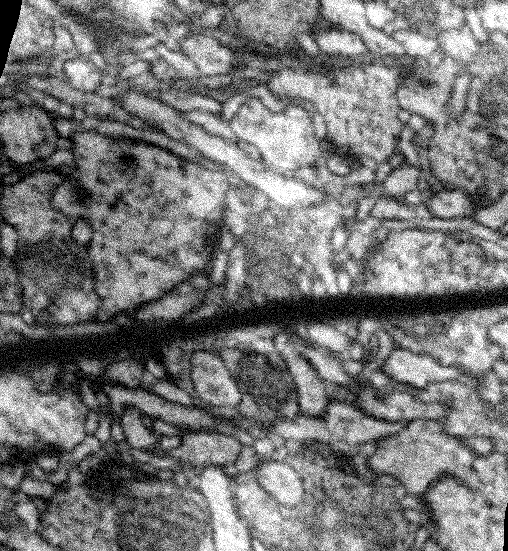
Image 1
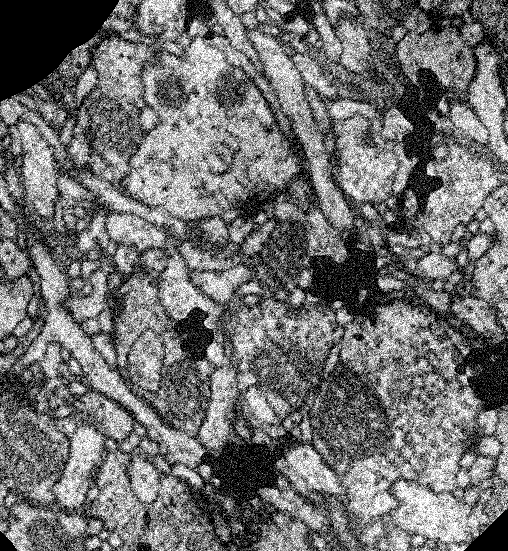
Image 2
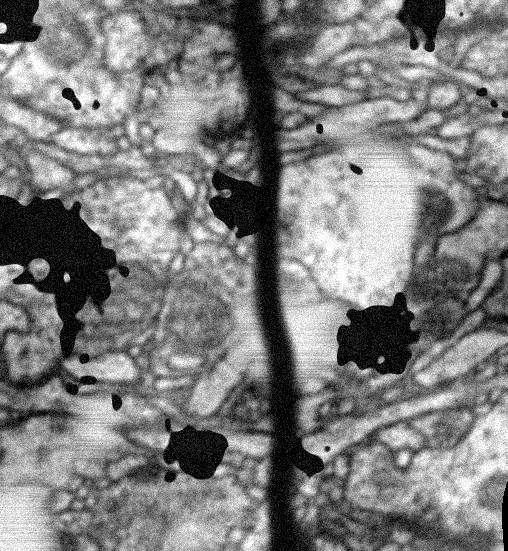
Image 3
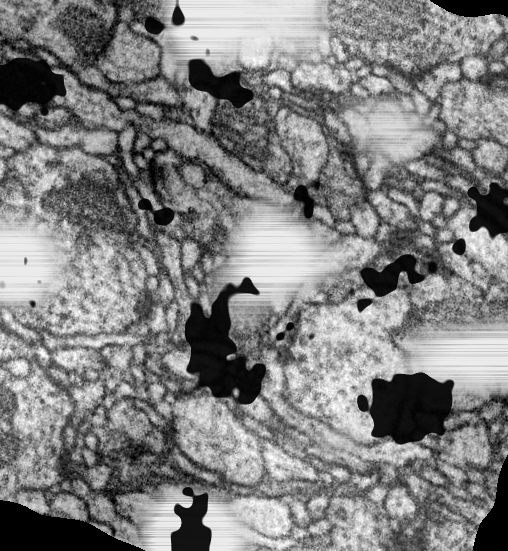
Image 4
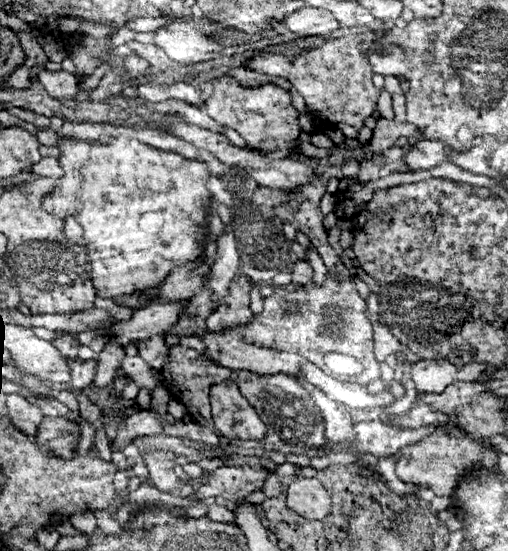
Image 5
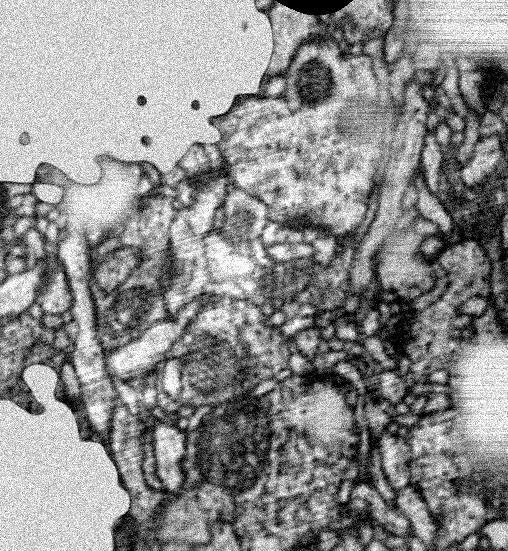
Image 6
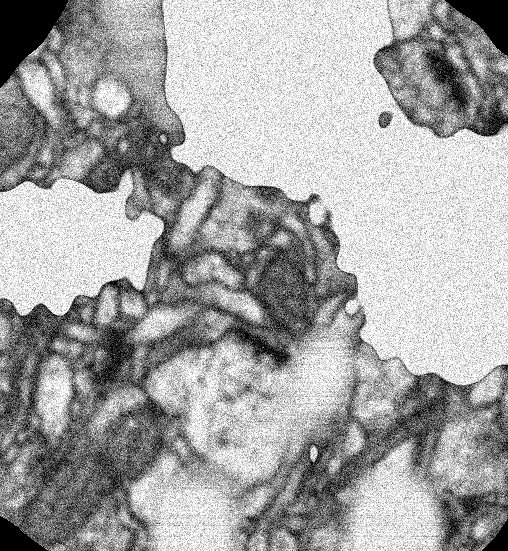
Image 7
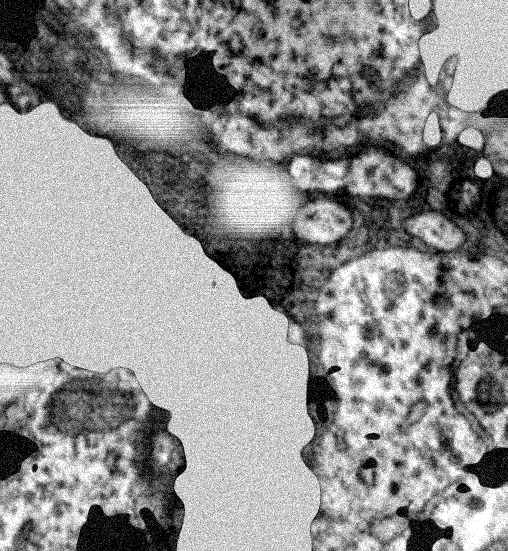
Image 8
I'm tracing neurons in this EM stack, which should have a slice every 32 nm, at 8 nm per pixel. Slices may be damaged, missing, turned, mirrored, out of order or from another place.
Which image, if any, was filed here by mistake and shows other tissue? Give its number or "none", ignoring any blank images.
8

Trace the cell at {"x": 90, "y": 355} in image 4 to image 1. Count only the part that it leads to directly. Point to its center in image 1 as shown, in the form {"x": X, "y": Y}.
{"x": 452, "y": 204}

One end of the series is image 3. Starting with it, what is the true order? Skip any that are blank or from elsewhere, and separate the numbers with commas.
3, 6, 2, 1, 5, 7, 4

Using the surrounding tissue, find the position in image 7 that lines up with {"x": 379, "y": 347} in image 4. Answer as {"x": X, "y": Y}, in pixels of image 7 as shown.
{"x": 201, "y": 409}

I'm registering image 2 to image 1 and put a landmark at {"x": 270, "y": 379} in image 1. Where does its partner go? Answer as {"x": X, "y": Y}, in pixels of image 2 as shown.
{"x": 190, "y": 398}

